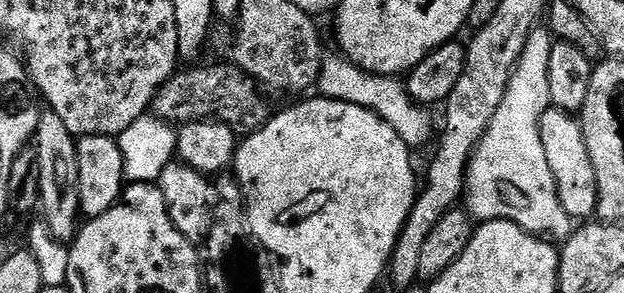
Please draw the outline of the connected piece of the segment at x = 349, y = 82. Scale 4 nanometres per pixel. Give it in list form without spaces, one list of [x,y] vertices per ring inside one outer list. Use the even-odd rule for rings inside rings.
[[[339,53],[325,54],[320,76],[315,90],[325,99],[346,101],[350,105],[358,105],[362,109],[370,109],[382,121],[386,121],[408,143],[409,148],[417,149],[432,135],[432,119],[421,104],[408,96],[408,89],[403,78],[394,75],[375,75],[356,67]]]

